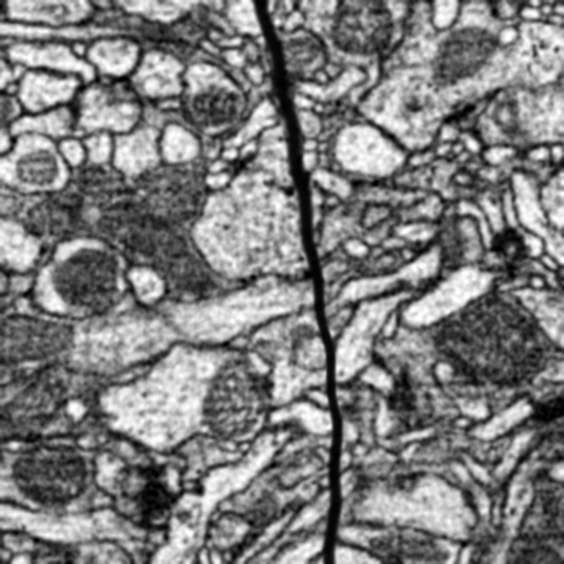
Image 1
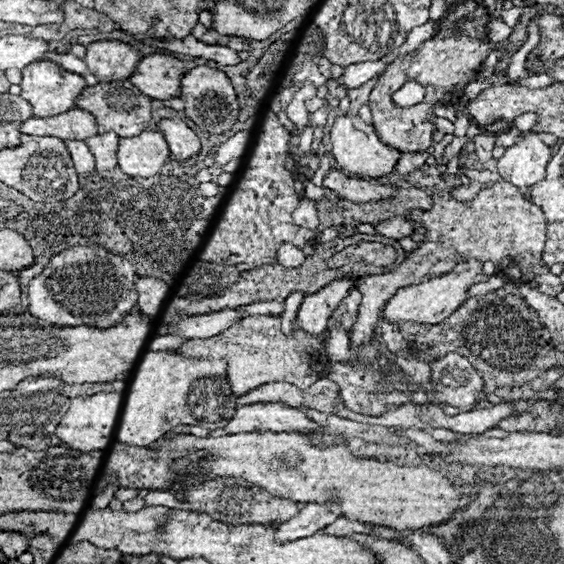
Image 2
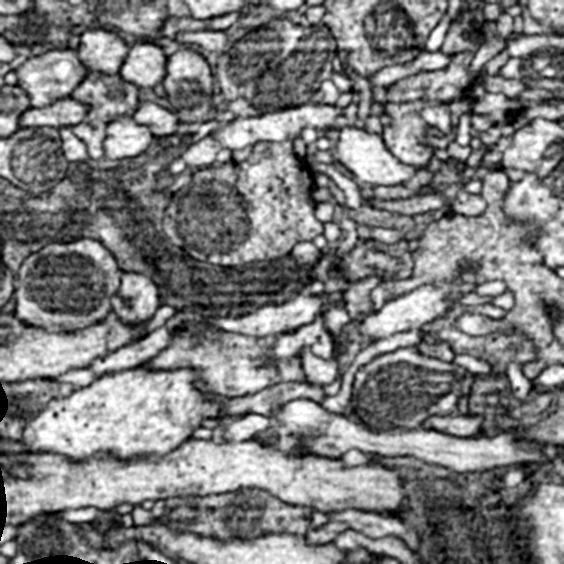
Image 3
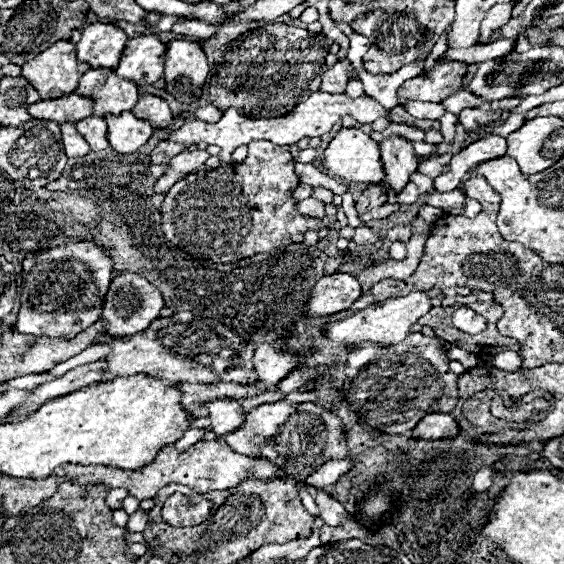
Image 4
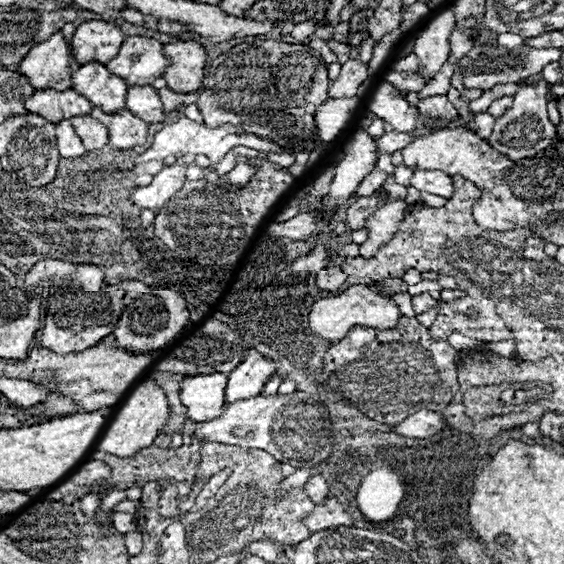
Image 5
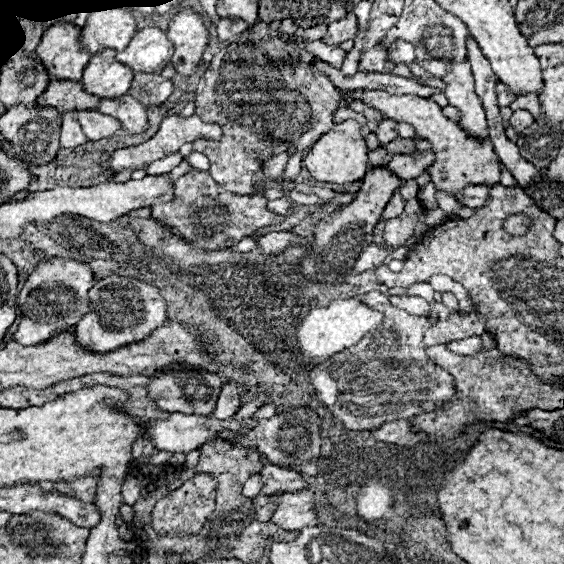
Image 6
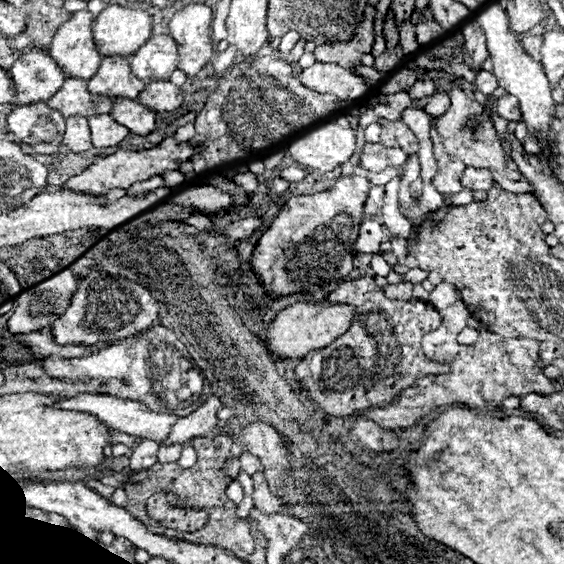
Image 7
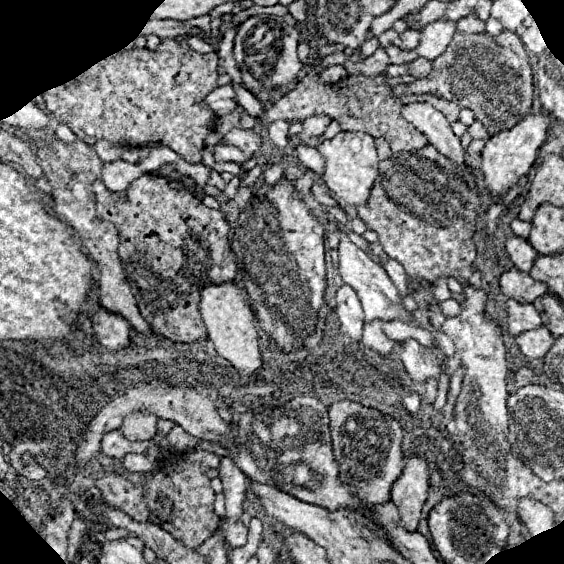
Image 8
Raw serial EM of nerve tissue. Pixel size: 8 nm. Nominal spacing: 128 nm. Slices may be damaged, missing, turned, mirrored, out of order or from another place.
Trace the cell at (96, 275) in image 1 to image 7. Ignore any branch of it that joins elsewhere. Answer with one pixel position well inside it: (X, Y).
(46, 295)

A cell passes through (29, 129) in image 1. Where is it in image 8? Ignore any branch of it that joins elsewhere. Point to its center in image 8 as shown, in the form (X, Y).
(557, 317)

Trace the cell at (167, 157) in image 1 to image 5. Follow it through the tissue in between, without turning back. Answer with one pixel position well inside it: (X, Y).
(144, 102)

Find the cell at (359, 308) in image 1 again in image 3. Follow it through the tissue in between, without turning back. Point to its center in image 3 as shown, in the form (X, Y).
(479, 249)

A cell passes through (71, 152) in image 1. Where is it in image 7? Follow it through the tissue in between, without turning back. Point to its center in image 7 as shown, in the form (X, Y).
(77, 138)

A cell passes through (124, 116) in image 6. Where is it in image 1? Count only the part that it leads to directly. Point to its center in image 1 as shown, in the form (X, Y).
(135, 152)

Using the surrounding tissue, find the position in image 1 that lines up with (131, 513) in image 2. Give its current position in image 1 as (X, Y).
(156, 520)

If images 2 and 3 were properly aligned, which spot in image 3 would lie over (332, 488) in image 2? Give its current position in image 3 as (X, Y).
(339, 491)

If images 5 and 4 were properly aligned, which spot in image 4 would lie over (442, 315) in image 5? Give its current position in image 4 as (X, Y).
(440, 324)

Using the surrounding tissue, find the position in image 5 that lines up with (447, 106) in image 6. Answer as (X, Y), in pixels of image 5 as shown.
(419, 92)

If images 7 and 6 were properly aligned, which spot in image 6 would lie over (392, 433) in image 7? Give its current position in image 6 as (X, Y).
(396, 439)

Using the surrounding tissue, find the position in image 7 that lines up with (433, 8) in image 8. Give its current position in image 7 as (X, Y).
(406, 2)

